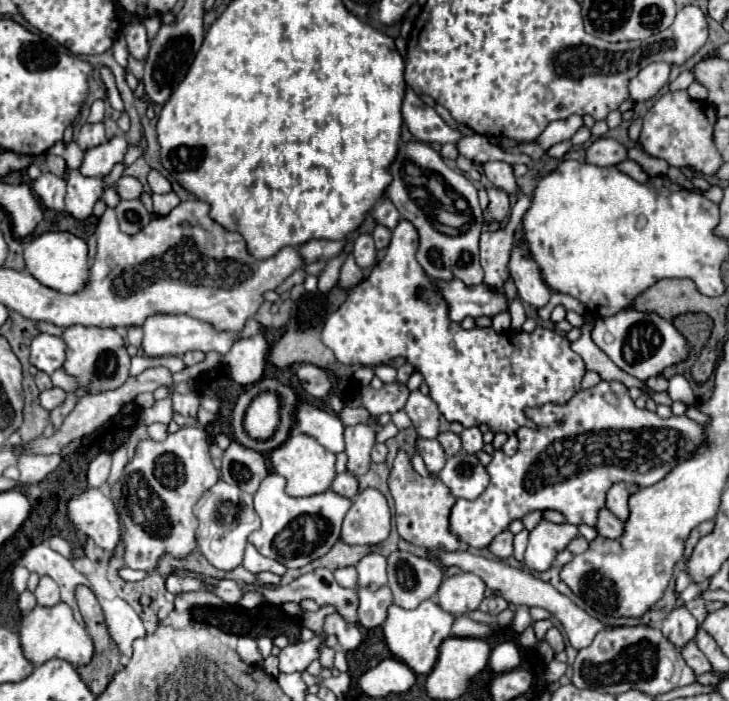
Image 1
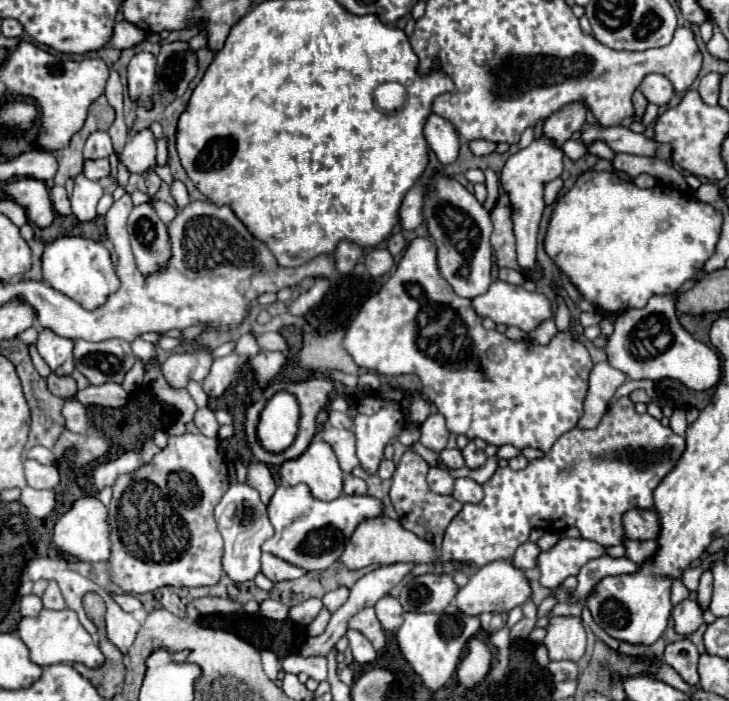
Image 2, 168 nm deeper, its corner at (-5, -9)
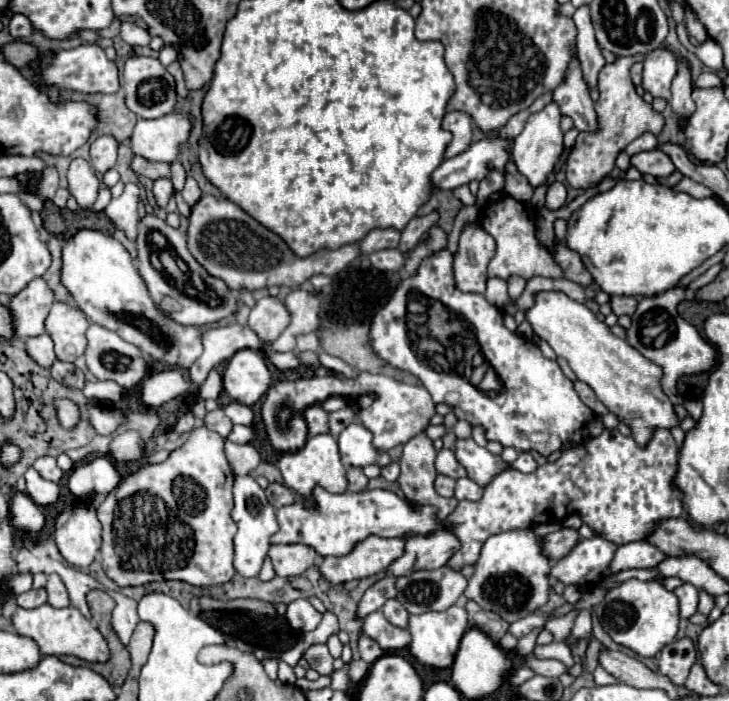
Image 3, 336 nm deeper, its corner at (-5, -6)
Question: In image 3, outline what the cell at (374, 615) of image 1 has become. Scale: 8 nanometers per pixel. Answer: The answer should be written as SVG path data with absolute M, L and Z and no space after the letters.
M394 598L388 600L388 602L384 604L382 612L384 612L384 616L386 616L386 620L388 620L390 624L394 624L394 626L398 626L398 628L406 628L410 614L402 608L402 604L400 604L398 600L394 600Z

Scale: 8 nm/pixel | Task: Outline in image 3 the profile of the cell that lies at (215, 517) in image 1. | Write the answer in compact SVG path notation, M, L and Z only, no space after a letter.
M238 476L234 480L234 508L232 508L232 520L238 526L238 532L234 536L234 568L240 576L254 578L258 576L262 562L270 548L270 536L278 532L278 522L274 508L268 504L264 490L256 484L254 476Z

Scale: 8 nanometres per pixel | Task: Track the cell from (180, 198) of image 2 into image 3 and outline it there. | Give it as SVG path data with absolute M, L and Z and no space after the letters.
M186 178L184 190L182 190L182 198L186 200L186 204L188 204L188 206L194 206L194 204L200 200L200 196L202 196L202 192L200 192L196 180L194 180L194 178Z

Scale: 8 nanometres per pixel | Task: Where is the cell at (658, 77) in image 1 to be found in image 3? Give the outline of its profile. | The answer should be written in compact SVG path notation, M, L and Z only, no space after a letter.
M658 48L646 56L642 88L650 92L654 98L670 100L670 84L674 76L676 76L676 58L670 50Z

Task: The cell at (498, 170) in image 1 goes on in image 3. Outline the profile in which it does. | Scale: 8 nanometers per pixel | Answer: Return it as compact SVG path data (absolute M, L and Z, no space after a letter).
M550 102L542 112L530 114L526 120L526 126L522 130L522 134L518 138L514 138L514 150L512 150L512 158L514 164L518 168L518 172L522 176L526 176L526 180L530 182L532 188L538 188L542 184L546 184L548 176L554 172L562 152L564 152L564 132L560 130L560 110L554 102Z

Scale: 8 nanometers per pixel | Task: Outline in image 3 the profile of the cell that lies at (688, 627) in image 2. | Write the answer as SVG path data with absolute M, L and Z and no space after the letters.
M684 584L684 586L676 588L674 594L680 600L680 616L682 618L694 616L698 610L698 588L694 588L692 584Z

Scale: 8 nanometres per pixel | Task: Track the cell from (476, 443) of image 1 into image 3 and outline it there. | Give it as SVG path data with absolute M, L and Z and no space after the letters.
M472 438L458 440L456 458L466 468L468 478L472 478L480 486L486 486L494 478L494 474L506 468L500 456L494 456L486 448L480 448Z

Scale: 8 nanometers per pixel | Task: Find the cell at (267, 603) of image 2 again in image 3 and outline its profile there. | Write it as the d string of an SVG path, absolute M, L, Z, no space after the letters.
M294 600L288 604L286 608L286 620L288 624L294 628L294 630L300 630L300 632L310 632L314 630L320 620L322 620L322 614L316 612L308 600Z

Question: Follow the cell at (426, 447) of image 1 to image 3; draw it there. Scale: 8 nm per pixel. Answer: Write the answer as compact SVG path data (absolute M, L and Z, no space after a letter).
M438 474L434 486L436 486L436 492L438 492L440 496L450 498L450 496L454 496L454 484L456 484L456 480L450 480L450 476L442 476L442 474Z

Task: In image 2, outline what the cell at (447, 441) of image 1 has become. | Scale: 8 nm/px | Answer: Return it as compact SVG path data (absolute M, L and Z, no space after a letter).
M444 449L444 451L440 451L440 461L448 469L460 469L460 467L464 467L464 459L462 459L460 449Z

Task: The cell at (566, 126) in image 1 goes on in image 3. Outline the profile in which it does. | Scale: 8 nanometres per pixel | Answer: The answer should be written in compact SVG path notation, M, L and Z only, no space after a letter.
M580 6L574 16L572 16L576 28L578 28L578 38L576 38L576 52L578 52L578 60L582 64L582 74L584 80L588 84L590 90L596 88L596 80L598 80L598 72L604 66L604 58L600 52L600 46L594 38L594 28L590 22L590 10L588 6Z

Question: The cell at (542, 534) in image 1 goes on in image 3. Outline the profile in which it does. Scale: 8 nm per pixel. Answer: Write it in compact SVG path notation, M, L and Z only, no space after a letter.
M594 536L590 540L580 540L570 550L570 556L564 556L552 566L550 576L564 584L576 584L584 588L588 586L588 576L592 572L592 584L596 584L606 576L608 572L606 568L614 558L614 552L616 546L600 536Z

